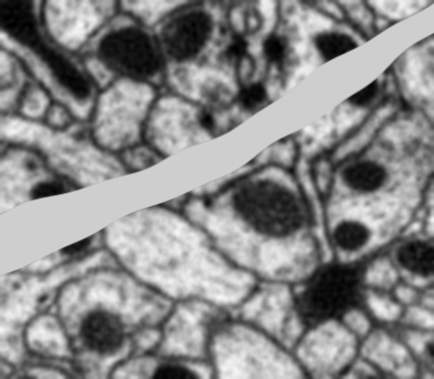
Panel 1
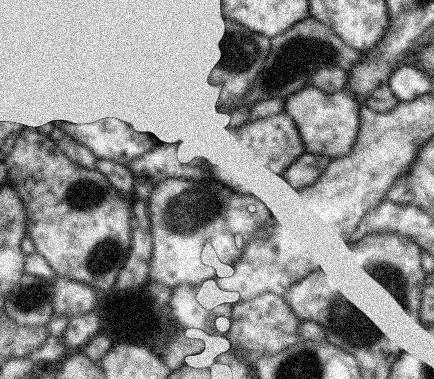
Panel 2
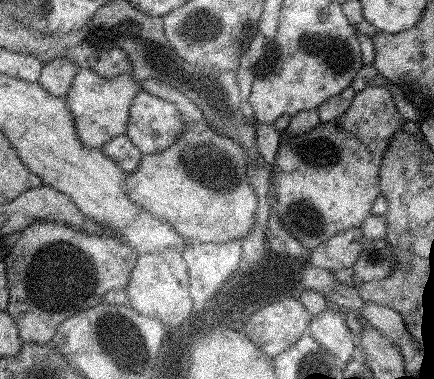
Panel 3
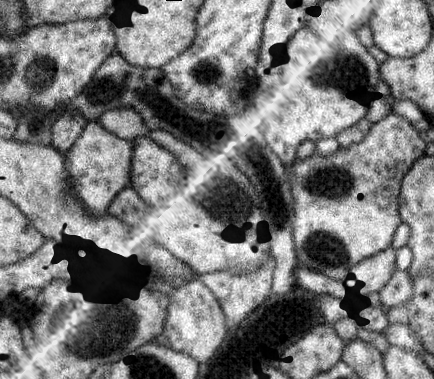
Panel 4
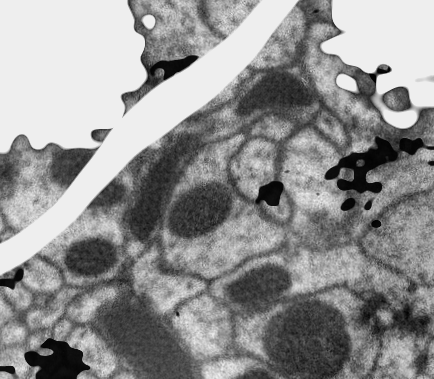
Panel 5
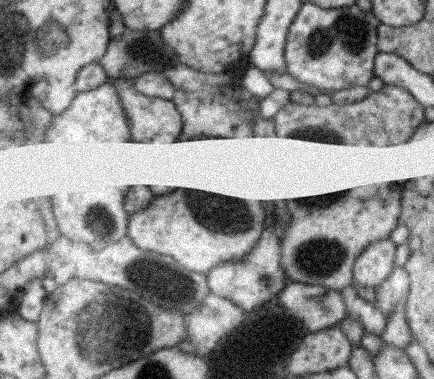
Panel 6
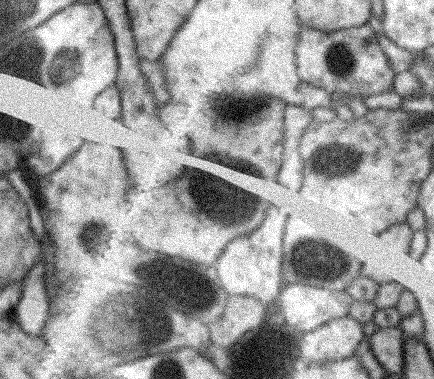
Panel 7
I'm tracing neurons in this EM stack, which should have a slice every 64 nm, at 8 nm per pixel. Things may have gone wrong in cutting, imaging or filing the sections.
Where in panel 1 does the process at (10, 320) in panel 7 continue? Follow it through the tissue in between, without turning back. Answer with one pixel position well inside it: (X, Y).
(46, 337)

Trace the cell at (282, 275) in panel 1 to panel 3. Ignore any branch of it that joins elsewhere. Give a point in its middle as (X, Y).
(202, 187)

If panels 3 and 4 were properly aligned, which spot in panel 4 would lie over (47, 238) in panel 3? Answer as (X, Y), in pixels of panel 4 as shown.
(65, 297)

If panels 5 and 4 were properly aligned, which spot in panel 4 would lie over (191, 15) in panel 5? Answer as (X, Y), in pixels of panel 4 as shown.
(195, 43)

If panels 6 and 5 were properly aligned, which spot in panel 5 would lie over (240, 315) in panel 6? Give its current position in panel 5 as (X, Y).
(167, 314)

